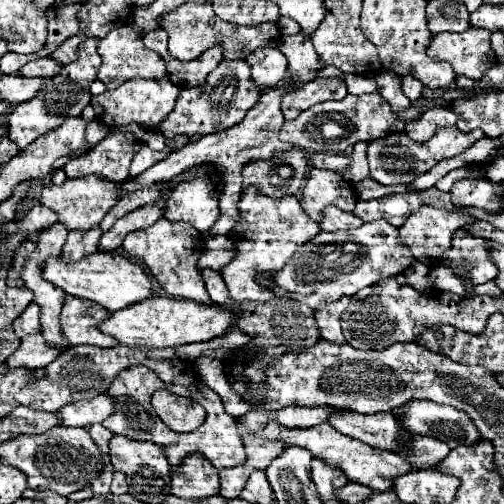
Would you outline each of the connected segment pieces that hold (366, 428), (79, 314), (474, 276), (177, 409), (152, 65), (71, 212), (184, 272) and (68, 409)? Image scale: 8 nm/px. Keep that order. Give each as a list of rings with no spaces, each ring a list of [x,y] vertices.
[[[333,409],[329,415],[329,425],[377,449],[393,451],[401,445],[399,443],[401,437],[397,435],[397,421],[393,413],[381,411],[373,415],[361,415],[361,413],[353,413],[351,409]]]
[[[65,295],[65,305],[61,309],[61,335],[71,347],[89,343],[97,347],[115,347],[113,337],[101,333],[97,325],[109,317],[109,311],[93,301],[81,301],[77,297]]]
[[[459,229],[453,237],[453,247],[445,255],[443,263],[453,267],[455,275],[469,277],[473,285],[491,281],[497,275],[497,267],[487,255],[483,255],[483,249],[489,249],[487,241]]]
[[[167,391],[153,395],[153,409],[173,431],[193,431],[205,421],[205,409],[199,403]]]
[[[129,25],[113,29],[113,33],[103,37],[97,47],[99,47],[99,55],[103,59],[97,79],[103,81],[107,89],[115,89],[115,87],[119,87],[121,83],[125,83],[133,77],[143,77],[143,79],[149,79],[149,77],[161,79],[161,77],[165,77],[165,63],[161,61],[161,57],[157,53],[145,49],[143,41],[141,41],[141,35],[135,33]]]
[[[89,175],[89,177],[81,177],[81,179],[67,179],[63,185],[45,185],[41,191],[39,201],[45,207],[51,207],[63,225],[67,225],[69,231],[87,231],[93,229],[93,225],[99,225],[101,219],[105,217],[105,213],[119,201],[117,197],[117,187],[111,181],[105,181],[97,175]]]
[[[161,217],[161,221],[149,225],[149,229],[129,233],[129,237],[125,237],[123,241],[123,249],[133,257],[143,259],[149,271],[157,277],[157,281],[169,295],[191,299],[191,301],[201,301],[201,305],[213,303],[209,301],[209,293],[205,289],[201,271],[197,267],[199,255],[203,251],[203,235],[197,233],[193,225],[179,223],[179,221],[167,221],[165,217]]]
[[[97,395],[87,401],[77,401],[73,405],[65,405],[65,409],[57,411],[61,417],[61,427],[89,427],[91,423],[105,421],[115,409],[115,403],[107,395]]]

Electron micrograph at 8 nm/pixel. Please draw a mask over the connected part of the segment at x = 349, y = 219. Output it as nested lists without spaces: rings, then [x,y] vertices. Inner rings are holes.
[[[327,205],[323,209],[323,219],[321,219],[321,229],[323,231],[337,231],[337,229],[351,229],[351,227],[361,227],[363,221],[353,215],[337,209],[335,205]]]

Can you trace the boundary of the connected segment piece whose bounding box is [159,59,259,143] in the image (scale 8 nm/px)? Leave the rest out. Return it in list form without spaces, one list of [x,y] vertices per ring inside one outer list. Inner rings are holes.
[[[223,59],[215,71],[209,73],[203,87],[195,89],[183,89],[175,109],[165,117],[165,121],[159,125],[159,131],[165,135],[165,139],[175,137],[187,137],[189,143],[197,141],[201,135],[217,133],[231,129],[233,125],[239,125],[245,117],[245,113],[259,101],[259,89],[251,79],[251,69],[243,59],[231,61]]]

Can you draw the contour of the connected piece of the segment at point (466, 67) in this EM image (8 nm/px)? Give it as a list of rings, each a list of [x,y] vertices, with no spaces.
[[[467,29],[465,33],[441,33],[433,37],[429,45],[433,59],[449,61],[457,75],[471,79],[483,77],[483,73],[495,65],[491,49],[491,33],[485,29]]]

